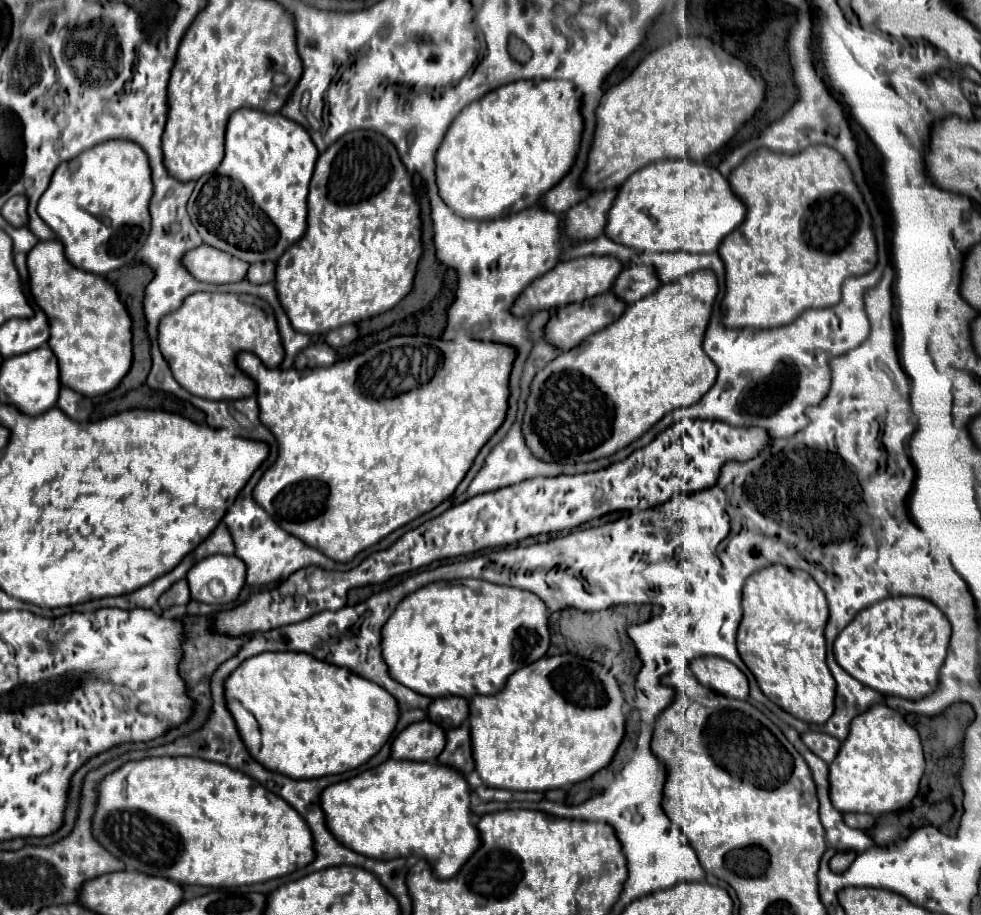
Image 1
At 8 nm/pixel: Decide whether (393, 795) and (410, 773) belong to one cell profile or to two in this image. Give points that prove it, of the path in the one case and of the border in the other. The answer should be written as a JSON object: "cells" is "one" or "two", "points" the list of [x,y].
{"cells":"one","points":[[405,787]]}

